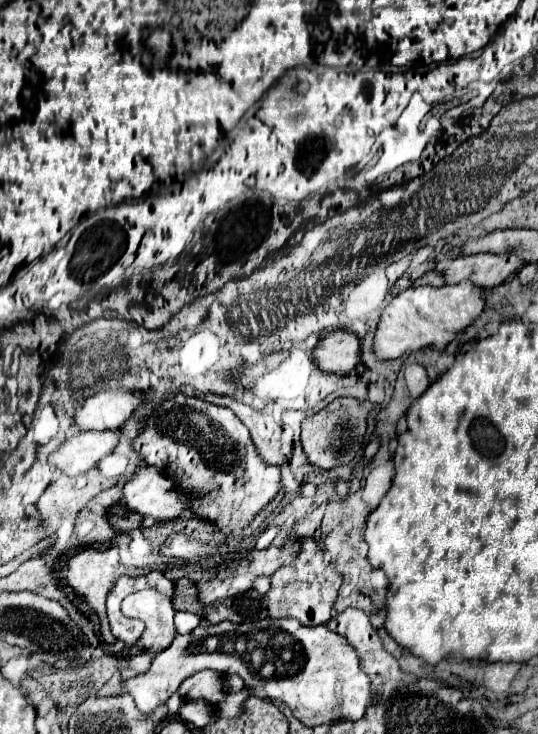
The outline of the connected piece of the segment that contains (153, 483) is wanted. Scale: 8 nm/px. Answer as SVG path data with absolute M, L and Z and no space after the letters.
M142 466L122 488L122 502L128 510L152 516L154 520L178 518L188 510L188 500L174 490L168 476L152 466Z

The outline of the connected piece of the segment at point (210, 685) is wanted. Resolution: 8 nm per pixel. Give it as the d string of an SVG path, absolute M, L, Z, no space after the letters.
M202 670L202 672L186 678L184 684L180 684L178 694L184 700L204 700L204 702L216 706L226 696L224 674L220 674L216 670Z

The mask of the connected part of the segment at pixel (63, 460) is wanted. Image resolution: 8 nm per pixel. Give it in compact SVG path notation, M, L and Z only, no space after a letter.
M118 430L106 432L78 432L60 444L50 456L48 464L60 470L64 476L78 476L94 468L98 460L112 452L118 444Z

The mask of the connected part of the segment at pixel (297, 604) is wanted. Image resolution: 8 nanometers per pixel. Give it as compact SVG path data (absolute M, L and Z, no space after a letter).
M300 538L300 552L292 564L272 574L272 584L266 594L266 610L272 618L296 618L304 626L326 624L332 618L332 606L342 584L340 572L326 562L324 550L314 538Z

